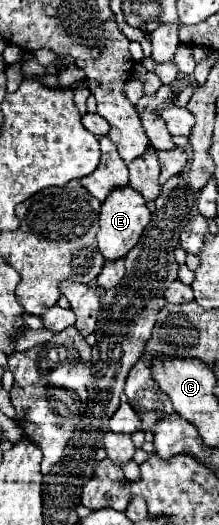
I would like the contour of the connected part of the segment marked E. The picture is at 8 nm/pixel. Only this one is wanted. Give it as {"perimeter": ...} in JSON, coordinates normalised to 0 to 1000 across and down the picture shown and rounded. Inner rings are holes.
{"perimeter":[[[594,354],[521,358],[521,366],[502,366],[484,385],[466,385],[466,400],[457,400],[457,438],[447,438],[438,453],[447,453],[447,472],[457,472],[466,488],[484,495],[566,491],[621,469],[621,461],[639,457],[676,423],[685,423],[685,400],[676,400],[648,370]]]}

